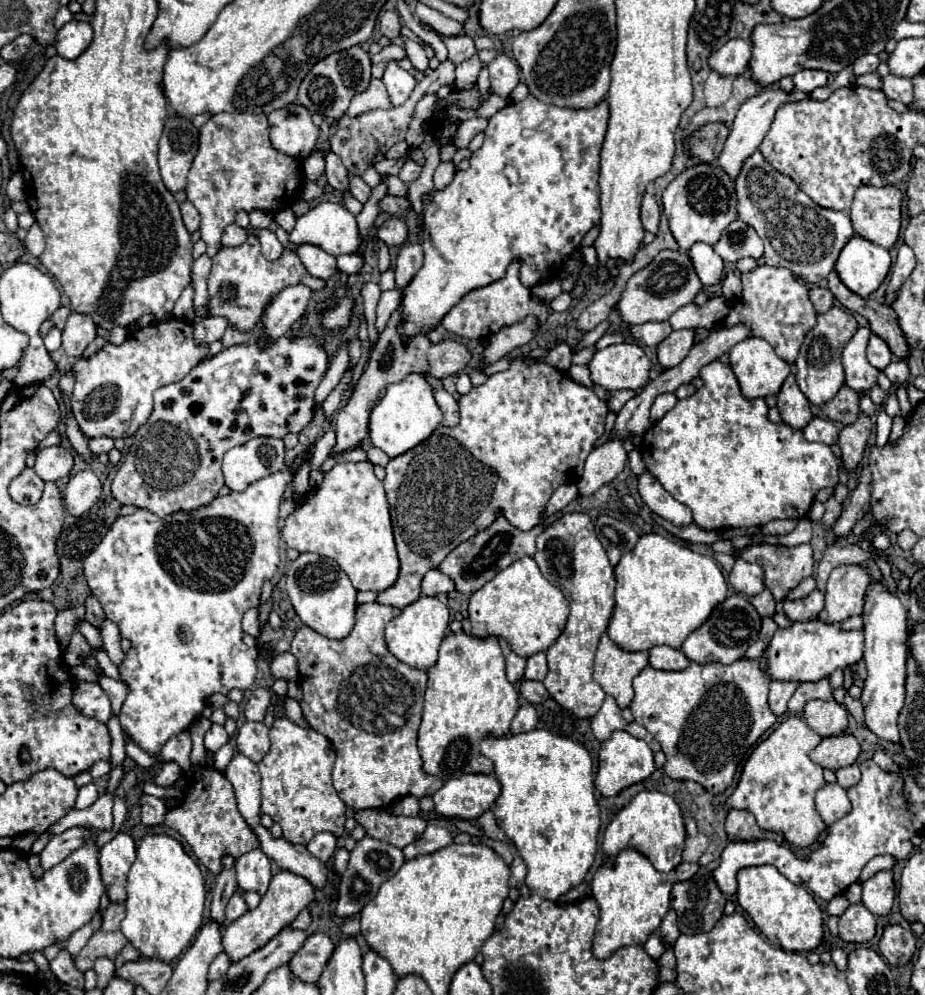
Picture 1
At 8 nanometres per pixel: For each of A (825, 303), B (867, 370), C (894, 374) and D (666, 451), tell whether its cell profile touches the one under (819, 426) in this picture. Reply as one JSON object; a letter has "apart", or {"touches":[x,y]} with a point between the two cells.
{"A":"apart","B":"apart","C":"apart","D":{"touches":[814,441]}}

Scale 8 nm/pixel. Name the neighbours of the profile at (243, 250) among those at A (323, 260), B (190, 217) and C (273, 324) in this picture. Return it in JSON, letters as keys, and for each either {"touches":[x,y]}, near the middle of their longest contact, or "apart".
{"A":{"touches":[305,268]},"B":"apart","C":{"touches":[280,291]}}

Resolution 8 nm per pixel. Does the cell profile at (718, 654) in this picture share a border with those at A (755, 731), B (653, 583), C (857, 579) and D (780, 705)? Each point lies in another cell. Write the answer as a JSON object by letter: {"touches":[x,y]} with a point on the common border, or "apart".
{"A":{"touches":[716,661]},"B":{"touches":[704,621]},"C":"apart","D":"apart"}

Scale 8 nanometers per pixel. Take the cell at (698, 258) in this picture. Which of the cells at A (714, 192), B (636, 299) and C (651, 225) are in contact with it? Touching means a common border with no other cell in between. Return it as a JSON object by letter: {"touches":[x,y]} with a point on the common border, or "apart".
{"A":{"touches":[700,241]},"B":{"touches":[695,270]},"C":"apart"}

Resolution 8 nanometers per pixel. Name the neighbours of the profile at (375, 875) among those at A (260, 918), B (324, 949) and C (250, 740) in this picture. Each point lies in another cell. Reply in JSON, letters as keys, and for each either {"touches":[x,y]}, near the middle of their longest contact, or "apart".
{"A":"apart","B":"apart","C":"apart"}

